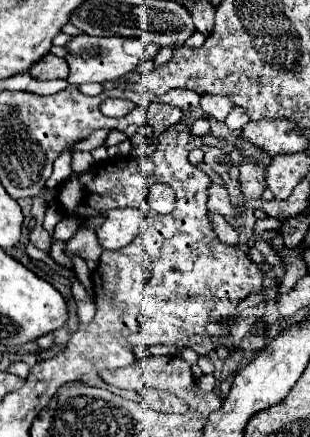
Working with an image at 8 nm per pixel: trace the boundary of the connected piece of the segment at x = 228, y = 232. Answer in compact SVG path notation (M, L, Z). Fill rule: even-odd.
M210 213L210 223L214 227L214 233L218 235L218 239L230 247L238 247L238 233L234 231L234 227L222 217L222 215L212 215Z

